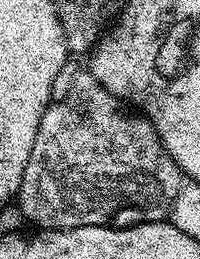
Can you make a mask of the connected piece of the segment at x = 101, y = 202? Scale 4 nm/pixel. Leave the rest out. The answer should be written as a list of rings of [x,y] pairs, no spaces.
[[[89,70],[82,72],[70,83],[63,99],[55,98],[46,112],[40,117],[40,129],[36,129],[36,141],[32,141],[32,153],[28,156],[28,165],[24,165],[24,177],[20,181],[20,189],[16,196],[16,204],[22,210],[22,215],[38,229],[52,231],[67,231],[73,227],[134,227],[137,223],[161,223],[169,216],[170,209],[176,201],[176,193],[180,193],[184,182],[182,170],[172,161],[172,157],[164,149],[162,139],[159,138],[153,125],[146,120],[146,116],[131,109],[123,100],[108,93],[106,87],[96,81]]]

